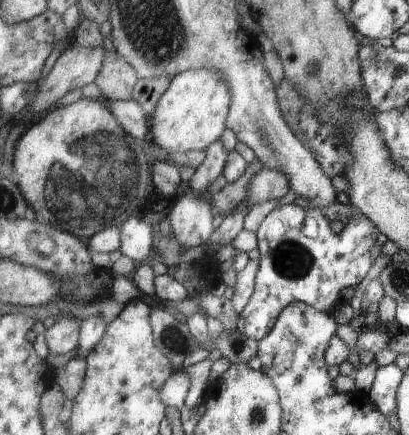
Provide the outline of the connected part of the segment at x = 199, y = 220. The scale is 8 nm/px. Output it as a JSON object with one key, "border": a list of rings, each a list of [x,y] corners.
{"border":[[[187,193],[168,214],[175,238],[186,250],[208,243],[214,233],[214,210],[207,195]]]}

